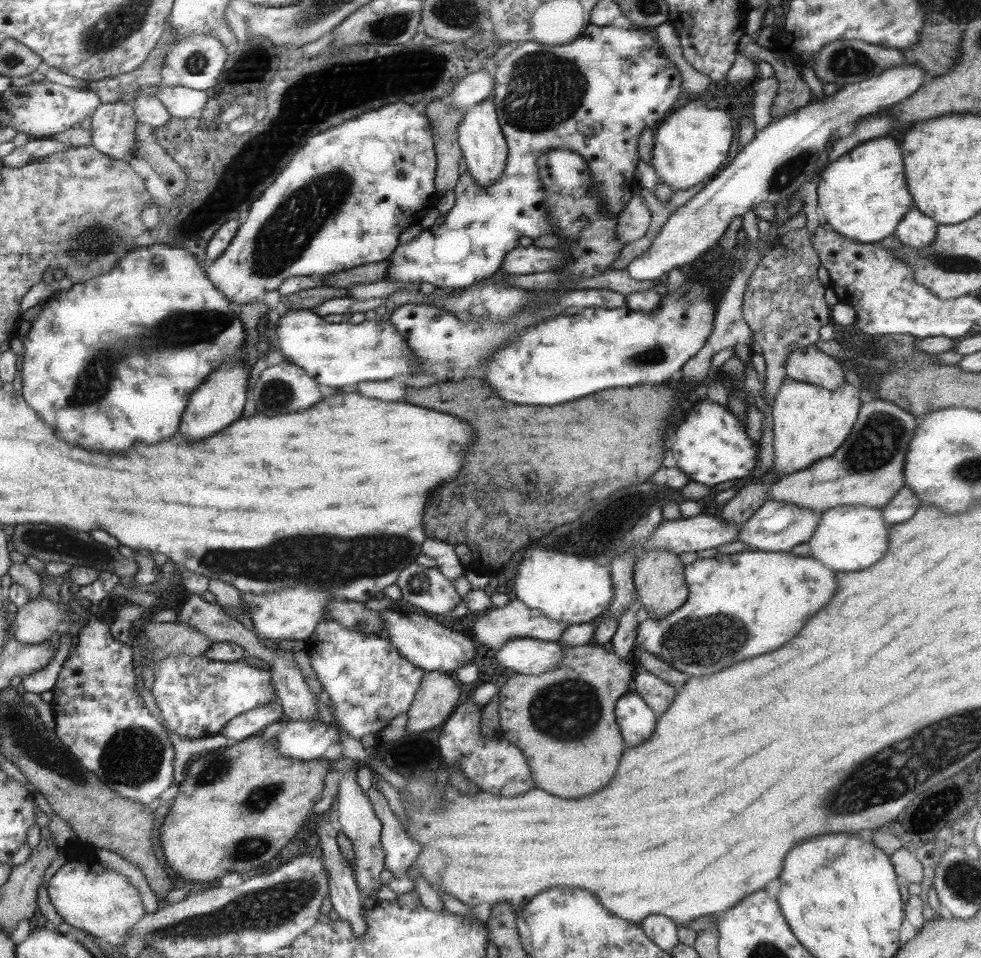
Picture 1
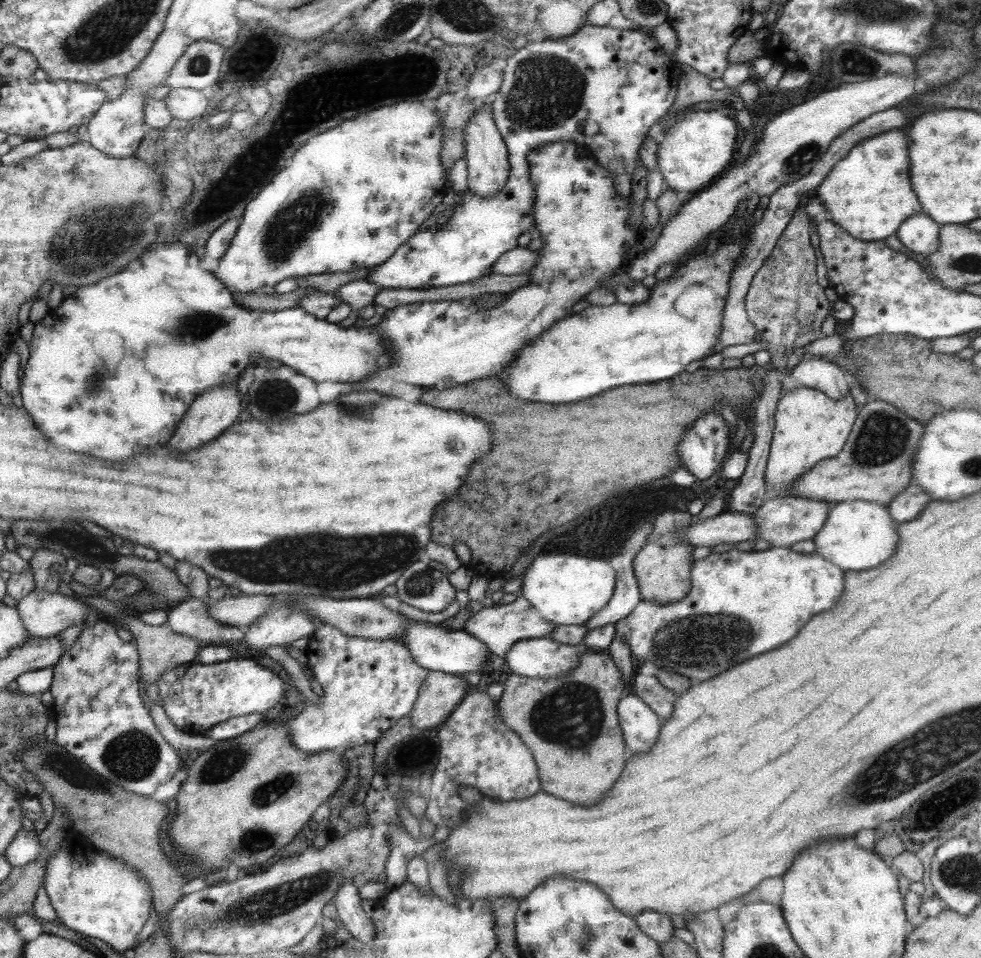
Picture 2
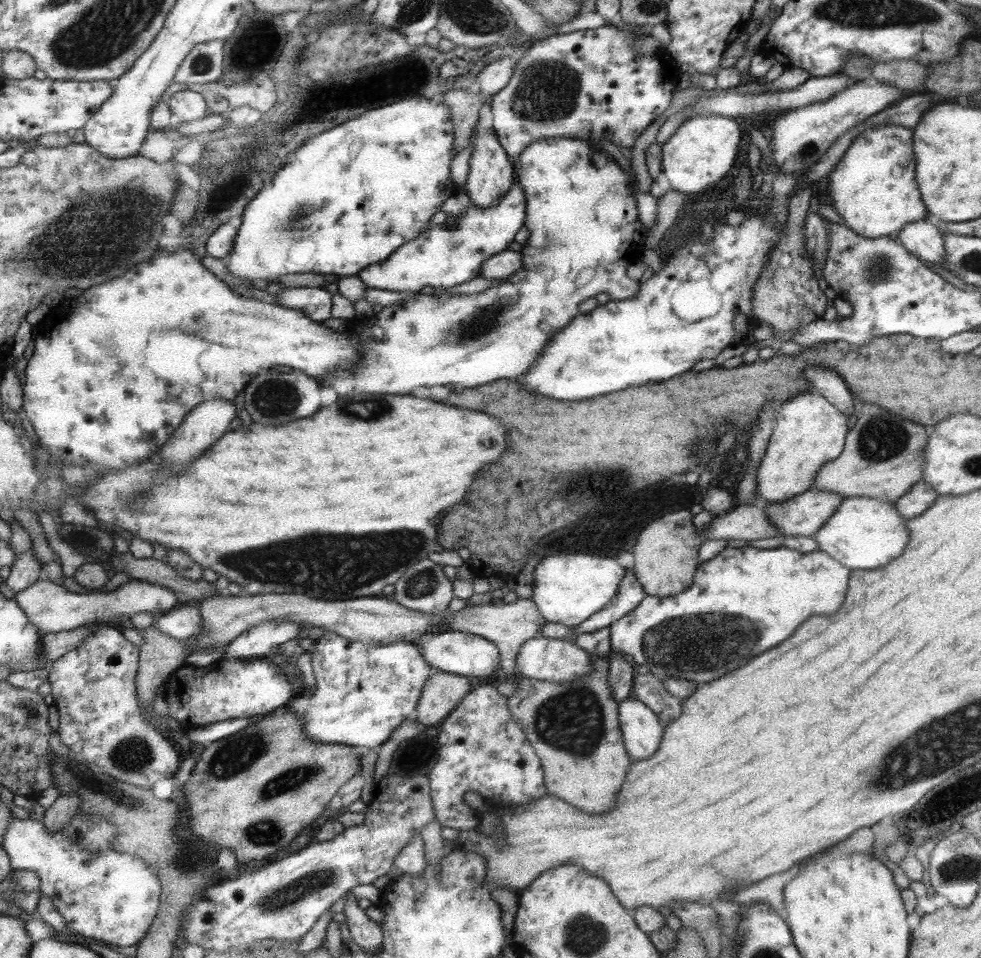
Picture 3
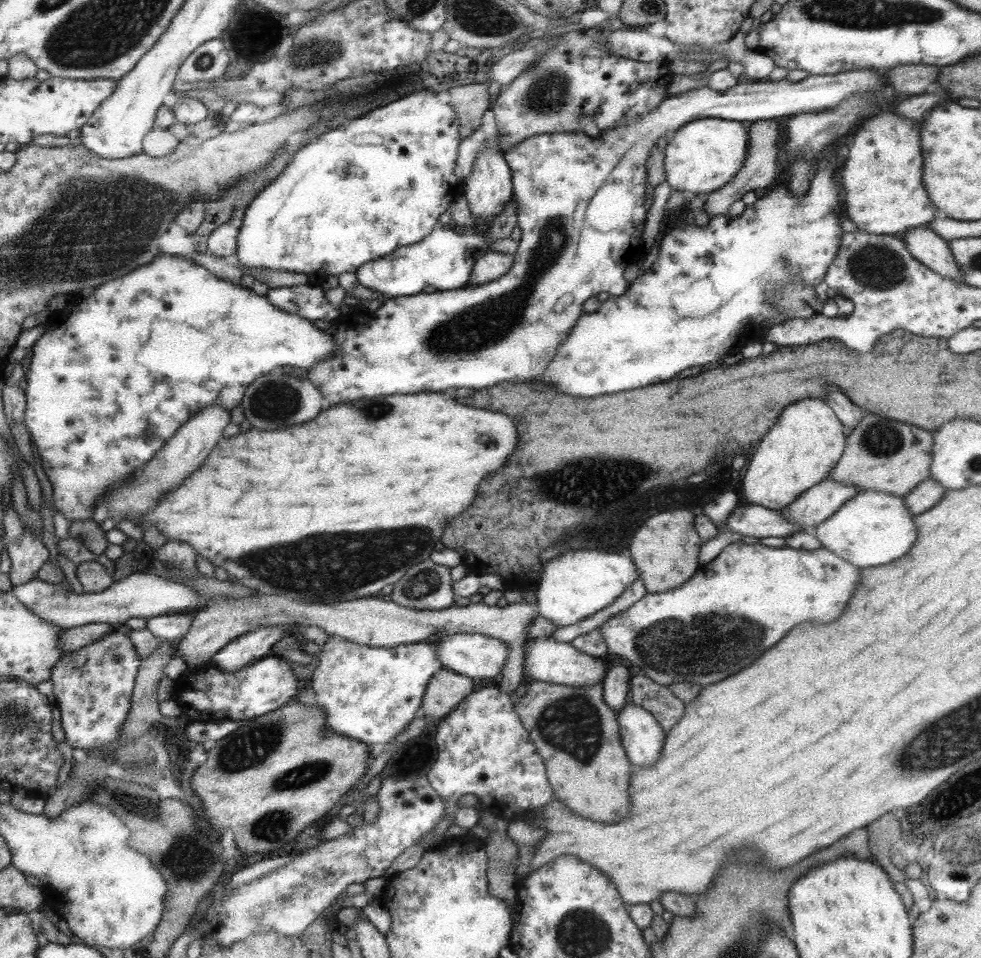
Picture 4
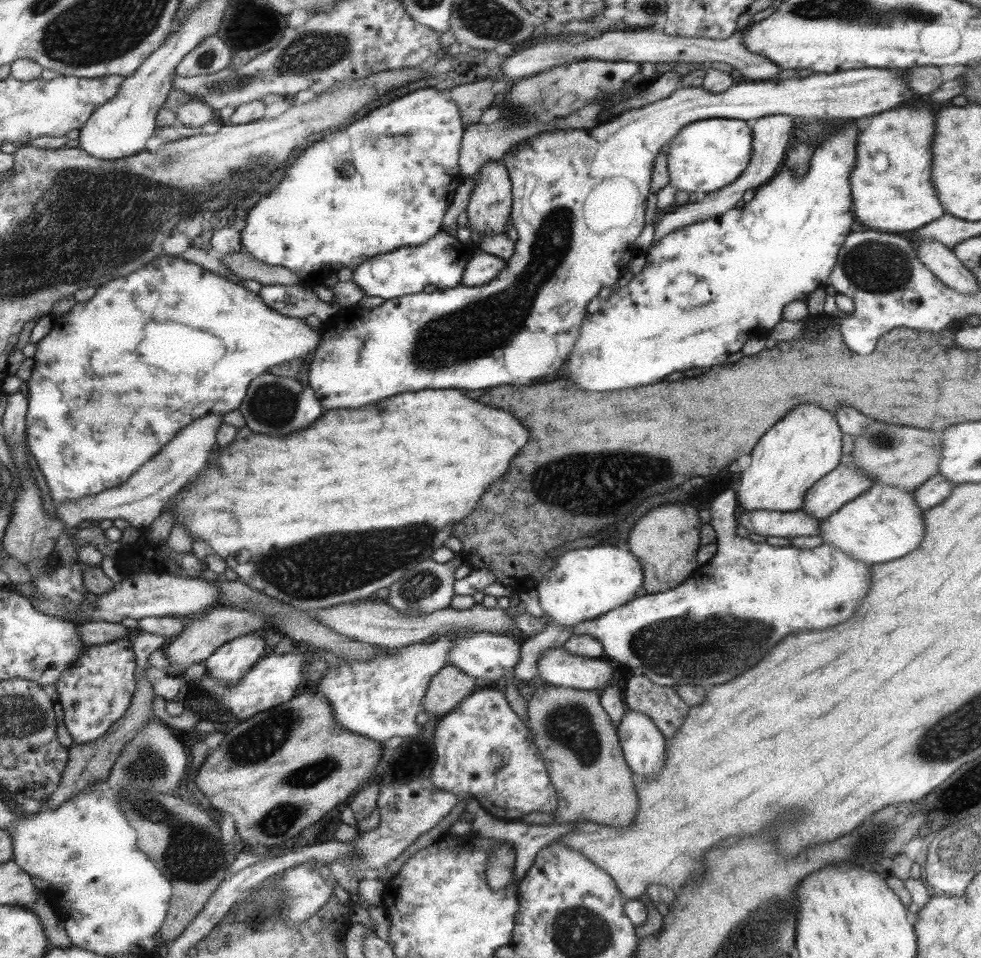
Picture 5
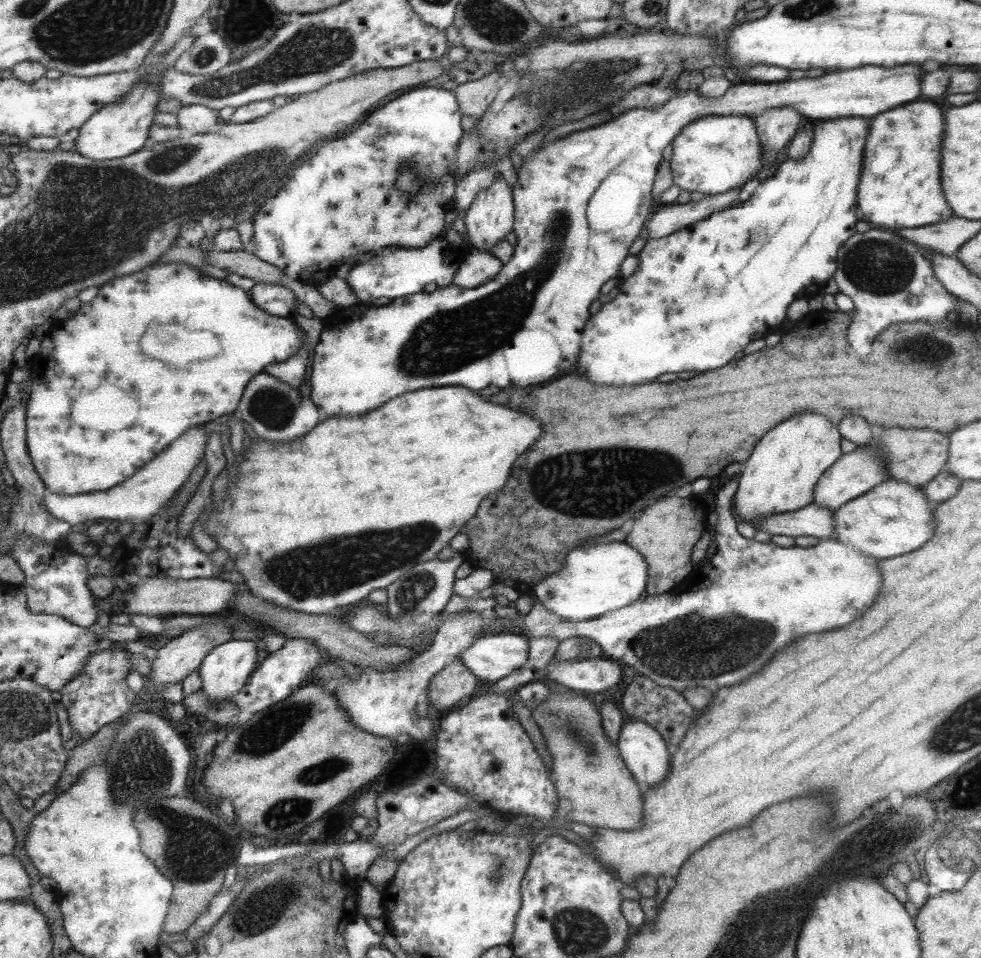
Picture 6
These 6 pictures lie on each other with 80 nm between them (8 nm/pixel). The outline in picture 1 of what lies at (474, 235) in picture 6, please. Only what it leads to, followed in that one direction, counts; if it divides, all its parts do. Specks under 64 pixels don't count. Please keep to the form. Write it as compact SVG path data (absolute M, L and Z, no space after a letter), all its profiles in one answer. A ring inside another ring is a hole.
M490 98L464 110L461 123L457 127L457 134L462 159L466 164L466 173L481 188L496 184L506 169L508 145L497 121L496 107L493 106Z

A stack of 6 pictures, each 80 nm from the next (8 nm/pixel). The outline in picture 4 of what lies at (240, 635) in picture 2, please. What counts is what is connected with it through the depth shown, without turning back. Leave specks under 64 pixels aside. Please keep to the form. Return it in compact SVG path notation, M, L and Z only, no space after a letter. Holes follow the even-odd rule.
M194 612L183 614L171 614L163 616L155 616L146 619L146 628L159 640L175 640L182 639L192 628Z

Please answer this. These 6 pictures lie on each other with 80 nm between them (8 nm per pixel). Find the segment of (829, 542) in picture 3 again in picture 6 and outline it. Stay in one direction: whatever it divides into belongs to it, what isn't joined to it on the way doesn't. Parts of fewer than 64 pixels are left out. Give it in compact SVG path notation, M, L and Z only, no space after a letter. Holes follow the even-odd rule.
M893 479L884 481L834 511L834 539L878 560L911 553L931 540L935 533L933 506L919 487Z

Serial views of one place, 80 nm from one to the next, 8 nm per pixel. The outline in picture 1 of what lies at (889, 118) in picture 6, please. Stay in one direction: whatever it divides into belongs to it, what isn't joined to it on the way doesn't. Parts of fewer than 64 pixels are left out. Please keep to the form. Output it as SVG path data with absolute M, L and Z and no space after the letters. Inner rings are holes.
M889 134L862 141L847 154L825 165L816 184L817 206L834 231L860 243L876 243L891 236L913 208L905 188L904 160L897 140Z

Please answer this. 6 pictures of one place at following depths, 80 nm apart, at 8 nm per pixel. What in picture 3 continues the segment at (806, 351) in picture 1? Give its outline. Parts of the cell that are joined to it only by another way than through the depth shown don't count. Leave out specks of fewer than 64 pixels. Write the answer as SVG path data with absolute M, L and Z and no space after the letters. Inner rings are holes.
M814 366L806 368L802 375L810 382L811 389L823 395L831 406L840 410L841 414L845 416L853 414L853 396L834 370Z

